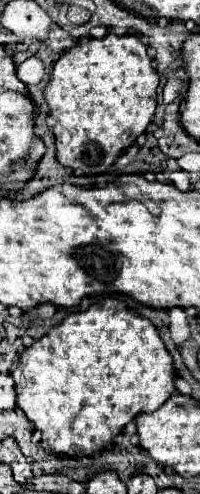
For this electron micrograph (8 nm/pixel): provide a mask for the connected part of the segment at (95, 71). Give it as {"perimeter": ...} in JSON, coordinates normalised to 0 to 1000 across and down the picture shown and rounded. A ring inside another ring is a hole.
{"perimeter":[[[530,69],[520,77],[400,81],[380,93],[330,101],[260,138],[250,162],[220,178],[220,198],[250,219],[250,235],[290,243],[260,259],[280,279],[280,320],[310,336],[390,340],[420,352],[520,352],[570,324],[680,287],[730,255],[760,247],[780,219],[790,150],[760,138],[760,121],[730,109],[730,93],[670,69]]]}

